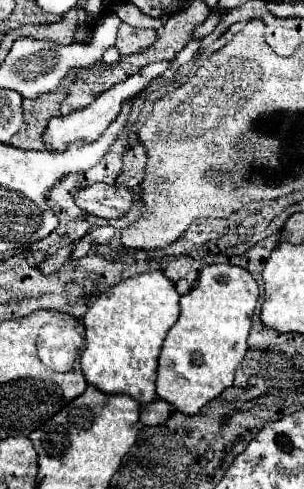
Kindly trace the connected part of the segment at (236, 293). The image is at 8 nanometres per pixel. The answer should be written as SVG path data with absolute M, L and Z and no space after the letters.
M206 265L196 285L180 297L180 317L164 339L156 393L174 409L196 415L234 381L234 371L246 355L246 339L258 301L258 283L238 265Z

